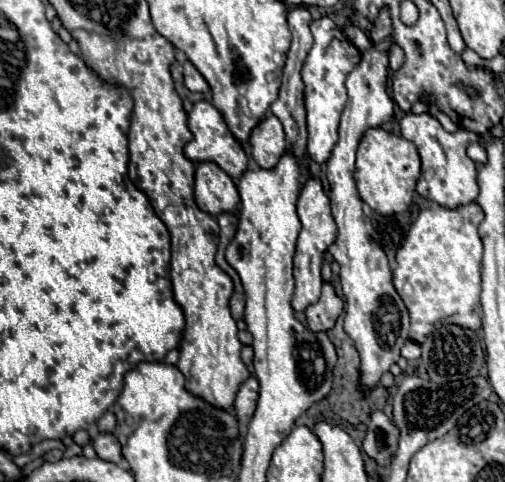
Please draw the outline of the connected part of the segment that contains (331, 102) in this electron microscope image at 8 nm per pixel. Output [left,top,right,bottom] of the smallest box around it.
[303,18,361,164]

